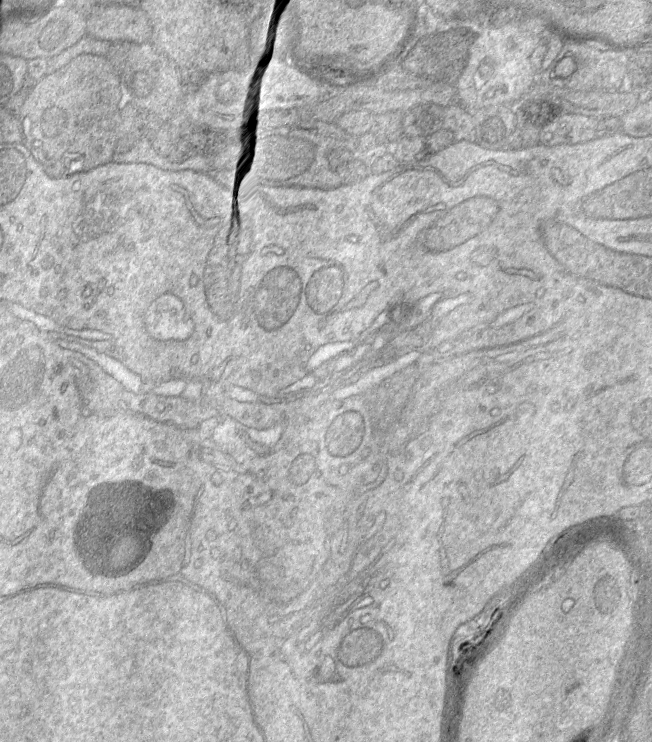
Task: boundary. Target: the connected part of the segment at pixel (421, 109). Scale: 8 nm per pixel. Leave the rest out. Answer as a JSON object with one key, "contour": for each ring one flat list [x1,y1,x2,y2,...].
{"contour":[[421,104,403,114,403,136,428,136,443,128,444,108]]}

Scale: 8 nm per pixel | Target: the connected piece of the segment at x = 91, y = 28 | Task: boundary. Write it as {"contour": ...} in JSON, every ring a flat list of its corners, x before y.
{"contour":[[108,4,87,17,87,34,109,42,150,41,152,25,138,5]]}

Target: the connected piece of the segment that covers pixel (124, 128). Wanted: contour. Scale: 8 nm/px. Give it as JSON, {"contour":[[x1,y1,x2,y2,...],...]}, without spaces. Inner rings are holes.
{"contour":[[81,54,52,74,35,83,23,103,18,119,21,123,24,143,30,149,42,150,49,162,42,165,51,178,59,178,64,170,64,159,76,156,83,160,82,172,89,171,112,161,116,142,130,131,138,114,138,108,127,101,121,89,119,77,106,56]]}

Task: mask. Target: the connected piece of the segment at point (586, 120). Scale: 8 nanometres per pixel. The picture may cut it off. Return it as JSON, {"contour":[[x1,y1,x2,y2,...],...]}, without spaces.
{"contour":[[558,114,554,121,541,129,539,141,544,146,561,144,579,144,590,141,597,136,598,118,580,114]]}

